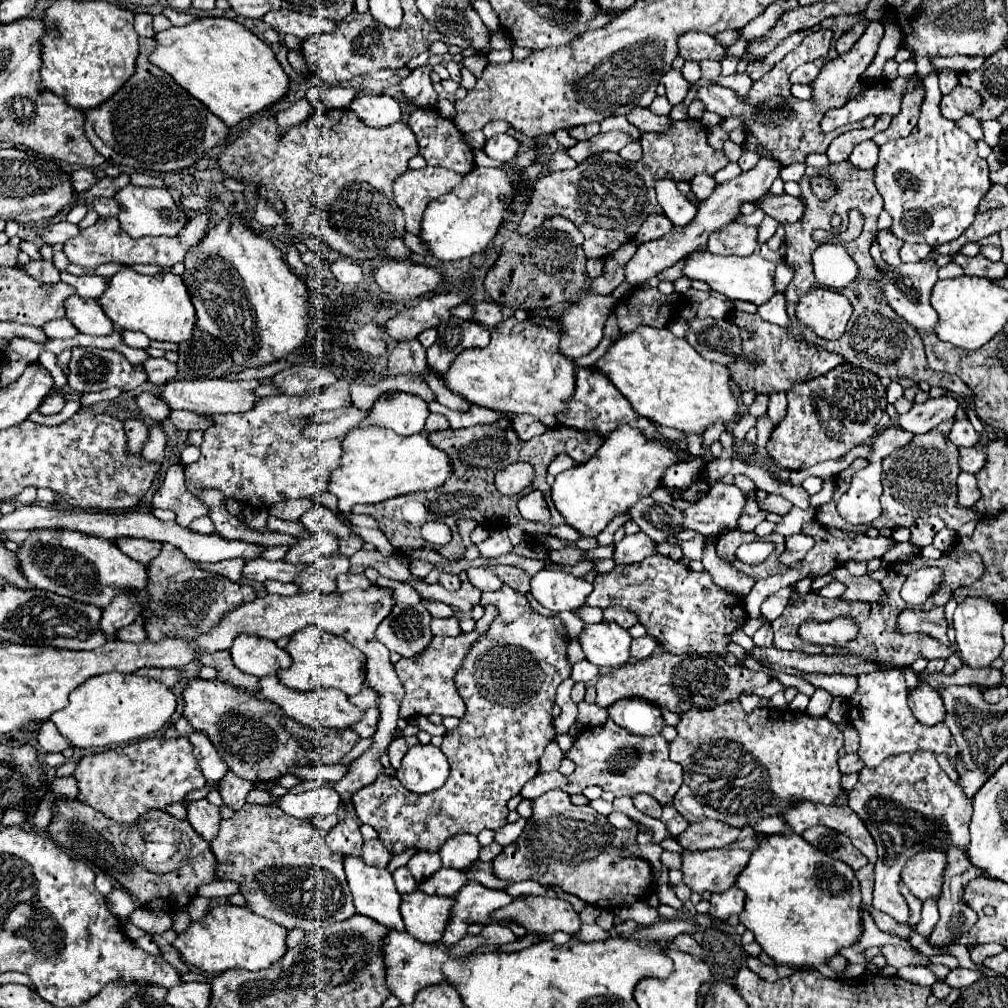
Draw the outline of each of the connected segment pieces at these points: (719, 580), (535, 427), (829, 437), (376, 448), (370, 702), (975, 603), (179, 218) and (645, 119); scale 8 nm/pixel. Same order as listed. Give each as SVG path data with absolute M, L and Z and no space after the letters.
M709 535L705 537L703 557L701 557L701 563L703 563L705 571L711 573L713 581L715 581L719 587L731 589L731 591L735 591L737 595L745 597L745 595L751 591L751 587L757 583L757 579L753 579L751 575L745 575L745 573L733 569L731 563L721 561L721 559L717 557L717 553L715 553L715 543L717 543L715 537L709 537Z
M519 415L515 421L513 421L513 429L517 431L517 437L521 441L529 441L541 433L547 431L545 425L541 425L537 419L533 419L531 415Z
M843 363L841 367L835 367L833 371L821 375L821 377L817 377L813 381L797 383L785 395L787 395L787 413L785 413L785 417L781 421L785 425L775 427L775 431L771 433L771 437L767 441L769 455L783 469L797 471L797 469L807 469L807 467L811 467L811 465L815 465L819 461L839 459L851 447L867 443L873 435L877 435L879 431L889 427L889 415L885 413L887 393L885 393L885 387L881 385L879 377L875 373L871 373L871 371L867 371L867 369L853 367L849 363Z
M355 427L343 437L341 449L343 449L341 465L337 469L333 469L333 473L329 475L329 485L327 485L327 489L339 499L341 513L349 513L351 507L357 503L381 503L381 501L387 501L387 499L393 499L399 495L437 489L451 475L449 457L443 451L435 449L427 441L425 433L401 437L385 427Z
M363 687L359 695L349 697L349 703L353 703L355 707L359 707L361 711L365 711L365 709L369 709L369 707L377 707L379 699L377 699L377 693L375 693L371 687Z
M967 597L963 603L957 605L953 615L953 629L955 629L957 649L965 665L973 669L983 669L989 667L989 663L1001 655L1005 645L1001 637L1003 623L1005 623L1003 611L997 607L997 603L993 603L987 597Z
M127 185L123 187L119 193L115 193L115 197L121 211L117 215L121 229L131 235L131 237L145 237L145 235L177 235L183 227L185 221L189 217L189 213L177 203L173 201L173 197L169 195L169 191L165 187L135 187L135 185Z
M635 107L629 115L627 115L627 121L631 125L635 125L641 133L649 133L649 131L667 131L671 121L669 117L657 117L653 115L649 109L645 107Z

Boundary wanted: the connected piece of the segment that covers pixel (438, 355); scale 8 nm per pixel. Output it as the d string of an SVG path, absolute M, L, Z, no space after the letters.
M449 317L437 327L437 341L427 349L429 369L445 373L451 361L465 349L485 347L489 343L489 331L481 323Z

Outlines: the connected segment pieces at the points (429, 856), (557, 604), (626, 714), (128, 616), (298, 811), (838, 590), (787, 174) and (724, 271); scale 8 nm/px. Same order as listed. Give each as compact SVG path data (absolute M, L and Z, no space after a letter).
M417 851L417 853L409 859L407 869L411 871L411 875L413 875L417 881L423 881L423 879L431 877L435 871L441 869L439 853L435 853L435 851Z
M545 569L531 579L533 597L551 611L573 611L585 605L593 585L565 571Z
M639 697L621 699L607 707L607 713L609 719L615 721L619 727L637 735L657 735L665 727L659 707Z
M119 595L109 607L105 607L101 617L101 631L105 631L105 639L111 641L117 637L117 631L121 627L131 625L137 619L139 607L133 597Z
M329 785L315 787L311 791L303 791L299 795L287 793L279 799L279 809L297 819L311 819L315 815L329 815L335 813L341 799L337 791Z
M833 581L833 583L825 585L823 589L819 589L819 591L815 591L815 593L819 593L821 597L837 597L837 595L841 595L843 591L845 591L845 585L843 585L843 583Z
M793 163L781 168L779 176L784 182L795 181L799 182L805 175L805 163Z
M695 251L691 255L687 255L683 265L683 277L687 279L699 279L705 281L713 291L723 293L729 299L741 299L741 301L749 301L755 305L765 303L767 299L771 299L775 295L773 289L773 275L775 275L775 265L767 259L761 259L759 255L749 255L749 257L721 257L721 255L713 255L709 251Z

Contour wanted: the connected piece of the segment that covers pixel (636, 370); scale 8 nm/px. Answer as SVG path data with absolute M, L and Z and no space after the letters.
M637 327L629 335L619 337L607 353L591 365L593 371L603 373L615 387L617 391L631 403L633 411L657 425L663 427L673 427L679 431L689 431L689 433L703 433L709 423L731 423L733 417L739 411L739 399L731 391L729 385L729 369L703 359L685 339L675 337L669 329L655 329L655 327Z

